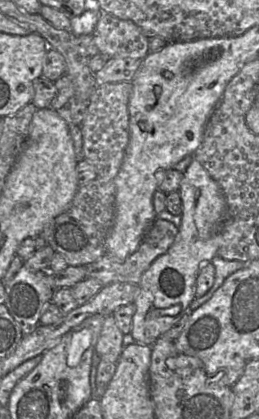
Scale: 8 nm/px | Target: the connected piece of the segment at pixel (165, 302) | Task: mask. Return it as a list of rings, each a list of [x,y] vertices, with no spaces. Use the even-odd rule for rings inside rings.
[[[194,158],[183,172],[179,195],[182,202],[181,224],[173,244],[157,257],[142,274],[139,293],[134,301],[131,336],[135,344],[152,346],[185,313],[196,298],[196,279],[201,266],[217,256],[220,226],[224,221],[226,201],[222,190]]]

